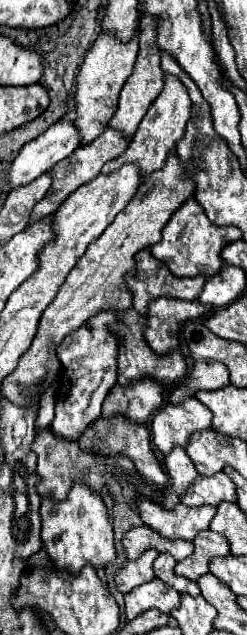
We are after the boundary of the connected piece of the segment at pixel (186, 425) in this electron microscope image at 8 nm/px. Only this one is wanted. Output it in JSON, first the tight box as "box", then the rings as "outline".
{"box":[152,397,212,455],"outline":[[[186,397],[178,405],[168,403],[152,419],[152,437],[156,447],[166,455],[172,447],[184,447],[194,431],[210,429],[212,413],[196,397]]]}

